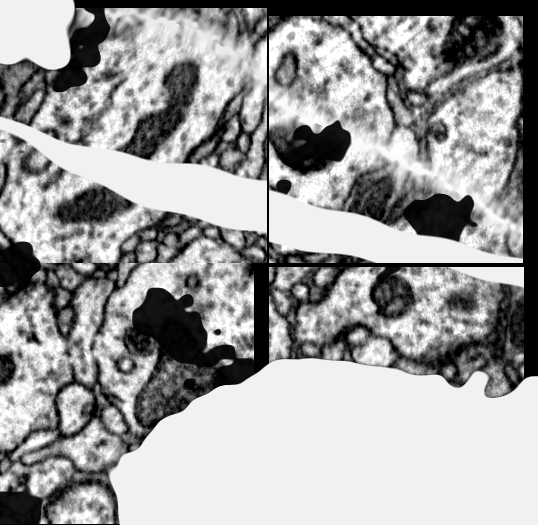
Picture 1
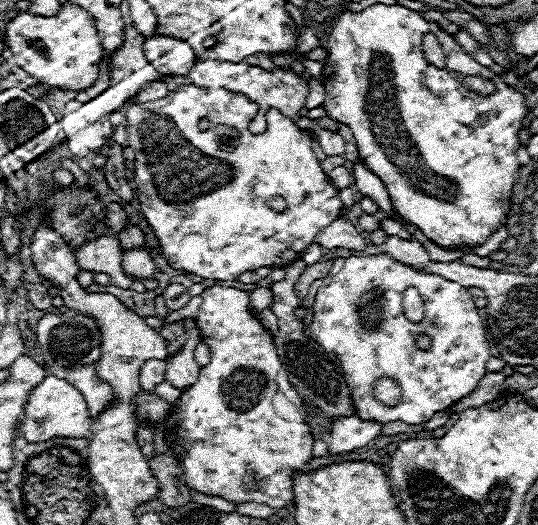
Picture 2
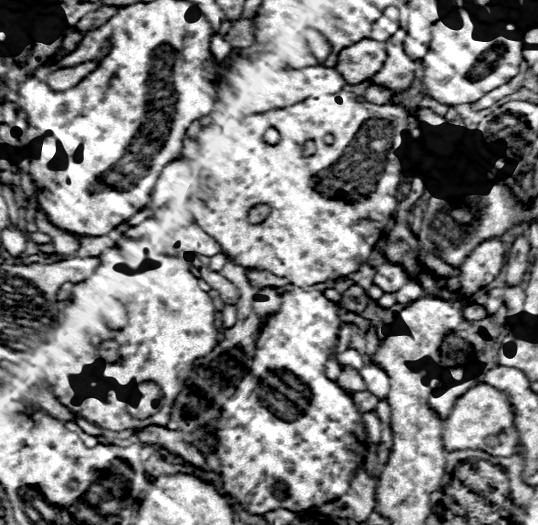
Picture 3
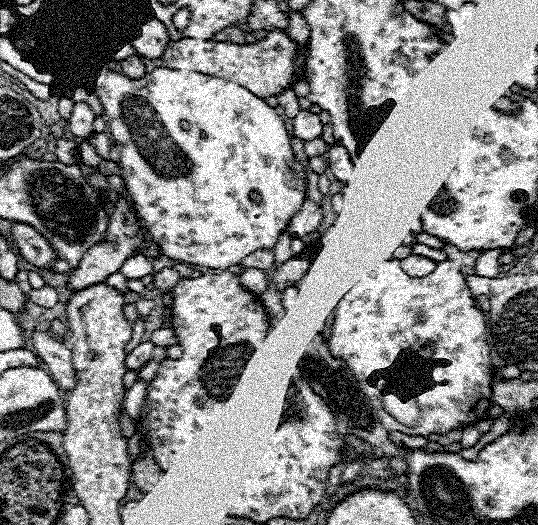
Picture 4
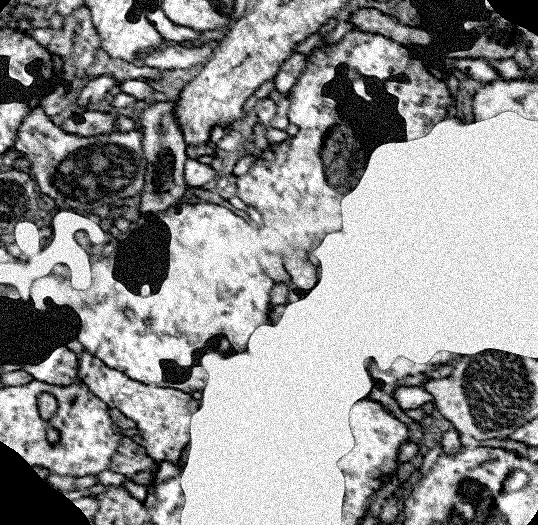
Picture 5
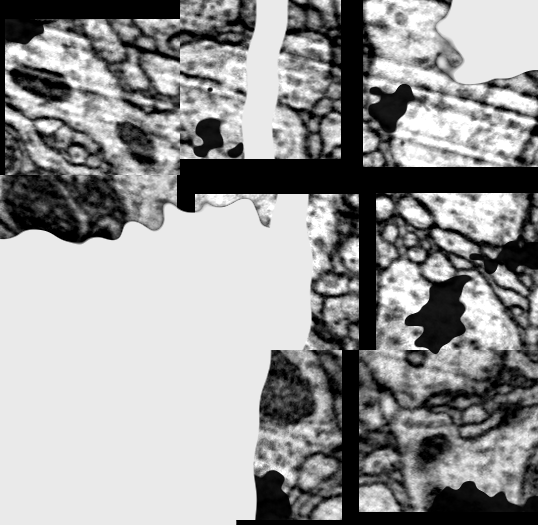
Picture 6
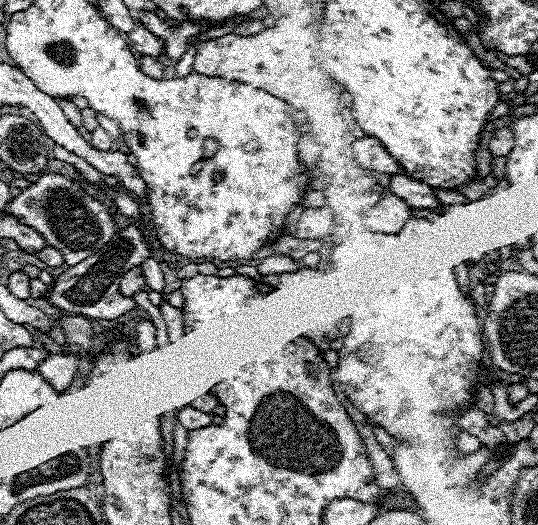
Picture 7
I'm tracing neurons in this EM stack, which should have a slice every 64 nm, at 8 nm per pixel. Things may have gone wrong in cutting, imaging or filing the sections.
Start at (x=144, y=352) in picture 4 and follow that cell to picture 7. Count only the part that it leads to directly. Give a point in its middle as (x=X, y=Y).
(x=191, y=419)

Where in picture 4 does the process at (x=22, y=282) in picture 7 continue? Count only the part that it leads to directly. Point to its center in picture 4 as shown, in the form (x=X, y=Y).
(x=8, y=266)

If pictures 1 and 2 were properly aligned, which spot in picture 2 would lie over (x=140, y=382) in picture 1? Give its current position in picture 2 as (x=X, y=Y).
(x=186, y=128)

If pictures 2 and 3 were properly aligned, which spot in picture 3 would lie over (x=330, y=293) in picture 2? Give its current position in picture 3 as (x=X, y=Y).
(x=202, y=300)

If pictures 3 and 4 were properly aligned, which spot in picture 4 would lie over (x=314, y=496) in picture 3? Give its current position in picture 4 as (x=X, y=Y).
(x=243, y=507)

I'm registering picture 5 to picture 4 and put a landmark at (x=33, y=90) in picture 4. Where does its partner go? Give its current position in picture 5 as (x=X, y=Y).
(x=7, y=245)

